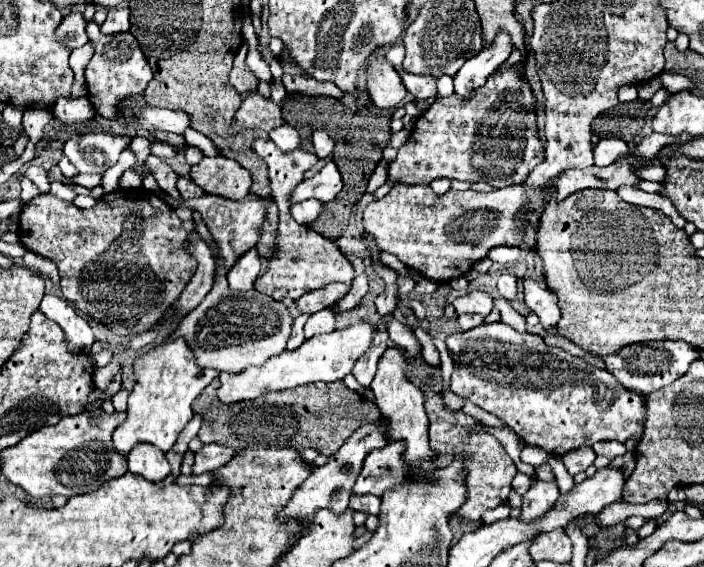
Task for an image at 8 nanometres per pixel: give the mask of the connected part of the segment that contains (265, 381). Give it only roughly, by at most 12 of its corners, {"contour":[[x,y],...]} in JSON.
{"contour":[[366,322],[312,336],[262,366],[222,372],[222,404],[342,380],[370,348]]}

